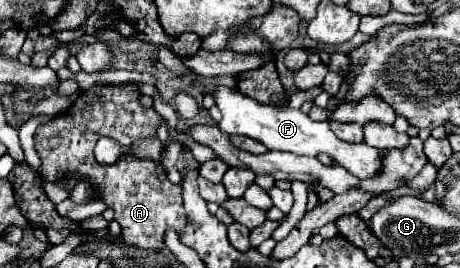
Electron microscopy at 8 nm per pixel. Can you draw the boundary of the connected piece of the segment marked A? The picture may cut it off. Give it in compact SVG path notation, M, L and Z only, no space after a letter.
M115 85L93 87L91 91L81 93L77 97L77 101L65 113L61 113L51 123L37 127L37 131L35 131L35 151L41 157L41 175L47 183L63 185L67 175L79 175L77 183L69 189L69 199L73 203L89 203L93 199L99 199L115 211L115 221L121 225L121 237L127 245L133 245L133 247L139 247L139 249L163 249L165 247L163 237L165 237L167 229L175 229L181 235L185 225L187 225L185 211L183 211L183 201L181 201L181 185L173 185L167 179L167 173L165 173L161 163L141 161L141 159L129 157L125 153L113 165L101 165L101 163L97 163L95 155L93 155L95 143L103 135L115 139L119 145L125 145L125 147L129 147L133 141L137 141L141 137L155 135L157 123L161 121L161 115L153 109L145 109L143 105L139 105L137 97L139 97L139 91L135 87L119 89Z

